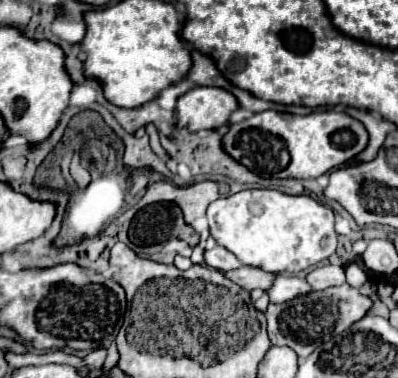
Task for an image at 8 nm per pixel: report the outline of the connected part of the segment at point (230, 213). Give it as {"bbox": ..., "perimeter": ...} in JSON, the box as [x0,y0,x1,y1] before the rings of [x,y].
{"bbox":[208,189,336,273],"perimeter":[[[246,189],[228,197],[220,197],[208,205],[210,235],[218,245],[232,251],[244,265],[262,267],[270,273],[298,273],[316,263],[326,261],[336,251],[334,211],[318,203],[310,195],[286,195],[274,189]]]}

